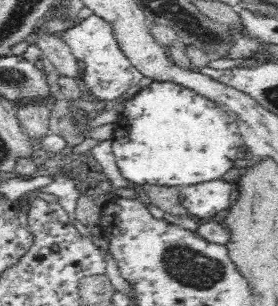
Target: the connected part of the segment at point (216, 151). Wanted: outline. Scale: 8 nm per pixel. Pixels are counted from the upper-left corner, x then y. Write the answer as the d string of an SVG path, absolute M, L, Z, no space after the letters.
M152 81L149 86L141 89L135 96L125 103L123 112L113 123L112 149L116 158L118 170L120 170L122 177L125 177L128 181L138 184L139 186L185 187L196 185L197 183L214 181L214 179L220 179L224 173L228 173L228 171L234 167L234 161L238 159L238 149L240 149L240 145L243 144L239 130L240 123L232 116L227 115L217 103L205 98L203 94L196 93L195 91L172 81Z

